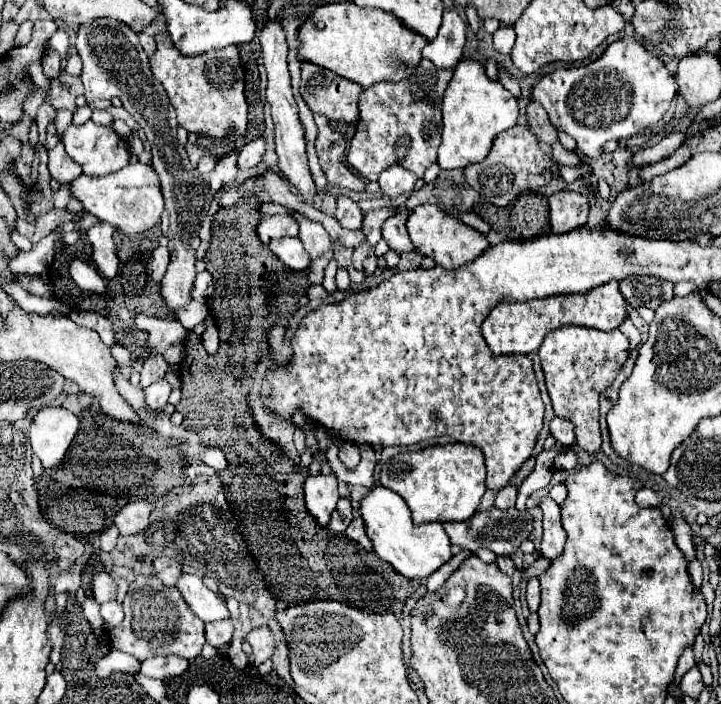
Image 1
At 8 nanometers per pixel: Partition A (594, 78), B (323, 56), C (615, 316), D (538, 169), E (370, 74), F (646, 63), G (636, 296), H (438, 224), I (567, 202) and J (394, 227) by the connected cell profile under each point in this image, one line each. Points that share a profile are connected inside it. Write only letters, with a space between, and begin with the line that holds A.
A F
B E
C
D
G
H
I
J

